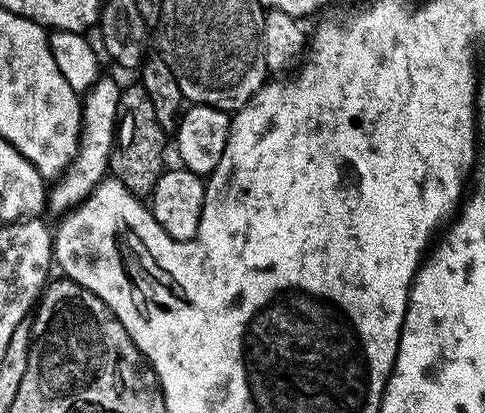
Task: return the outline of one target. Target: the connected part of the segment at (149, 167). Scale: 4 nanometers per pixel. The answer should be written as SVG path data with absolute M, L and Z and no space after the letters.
M132 82L124 87L117 102L117 118L115 119L115 141L111 147L111 163L109 172L114 179L120 180L140 198L146 197L155 188L155 183L165 171L163 165L163 140L165 134L157 122L157 113L153 111L153 102L149 102L149 94L145 94L142 84Z

